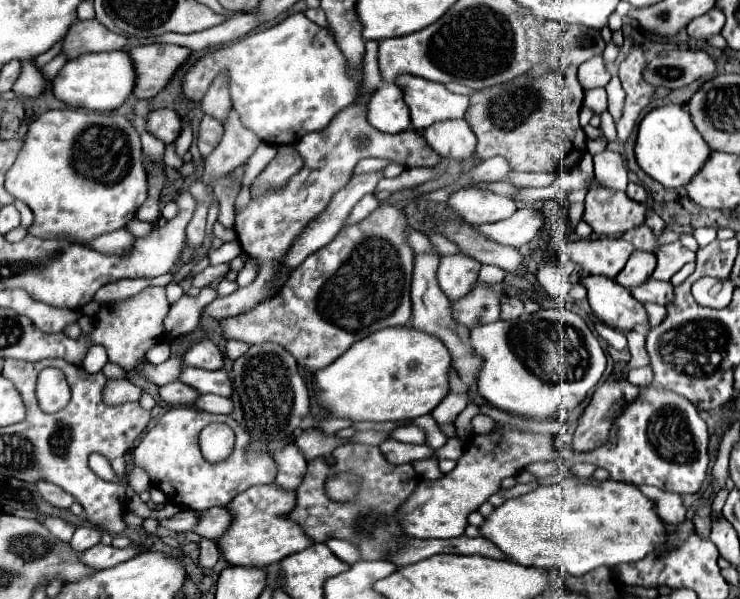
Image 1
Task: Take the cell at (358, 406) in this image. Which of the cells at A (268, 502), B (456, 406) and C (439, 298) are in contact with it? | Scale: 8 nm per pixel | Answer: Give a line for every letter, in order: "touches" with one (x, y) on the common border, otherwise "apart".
A: apart
B: touches (439, 402)
C: touches (437, 337)

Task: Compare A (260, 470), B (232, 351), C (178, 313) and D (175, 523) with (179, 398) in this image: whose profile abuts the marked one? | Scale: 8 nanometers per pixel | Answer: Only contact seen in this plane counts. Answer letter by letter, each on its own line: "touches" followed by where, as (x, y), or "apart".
A: touches (180, 405)
B: apart
C: apart
D: apart

